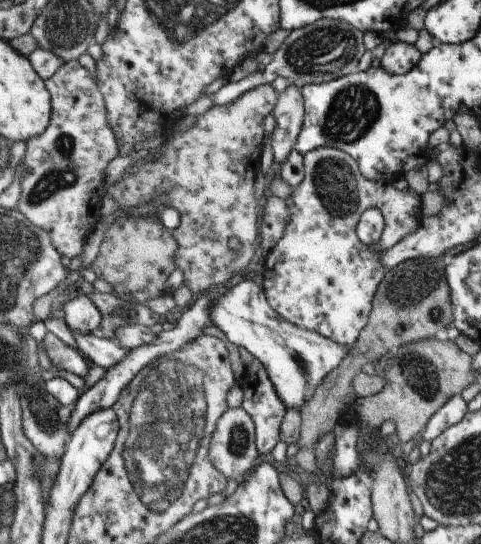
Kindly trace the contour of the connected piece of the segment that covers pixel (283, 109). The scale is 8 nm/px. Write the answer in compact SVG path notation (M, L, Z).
M293 84L278 94L273 110L276 124L271 138L273 160L282 164L295 148L305 115L303 96Z

